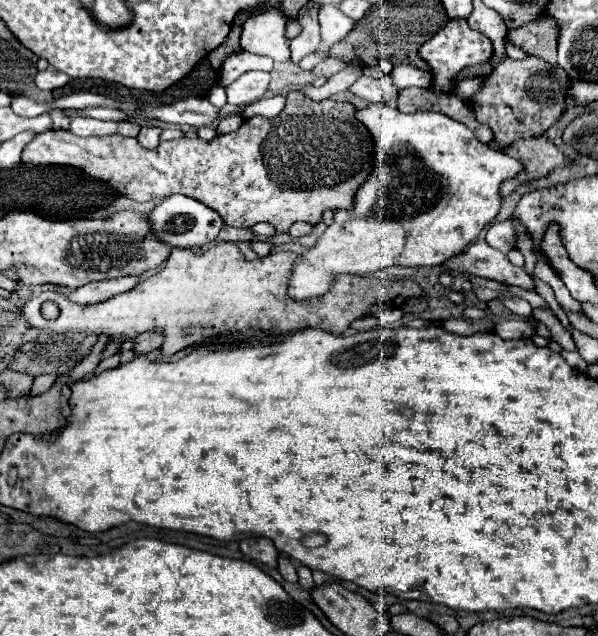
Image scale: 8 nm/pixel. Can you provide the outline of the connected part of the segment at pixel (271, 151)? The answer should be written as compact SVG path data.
M290 92L288 94L288 102L286 102L286 108L274 116L274 118L264 118L264 116L252 116L250 120L244 120L242 126L236 130L236 132L230 132L230 134L220 134L216 138L212 138L210 142L208 140L202 140L202 138L178 138L178 140L168 140L168 142L160 142L156 150L148 150L144 146L138 144L136 138L124 138L124 136L106 136L106 138L80 138L68 130L48 130L48 132L42 132L38 134L24 150L22 150L22 162L26 164L34 164L34 166L48 166L48 164L58 164L58 166L72 166L72 168L78 168L82 170L86 176L94 178L94 180L100 180L104 184L110 184L118 194L124 194L128 196L130 200L136 200L136 202L148 202L148 200L154 200L154 198L168 198L172 194L182 194L182 196L190 196L202 204L206 204L208 208L216 210L226 224L234 226L234 228L252 228L254 224L258 222L270 222L272 226L276 226L278 232L288 232L290 226L298 220L304 220L308 224L318 224L320 218L322 218L322 212L324 210L340 210L340 208L350 208L352 206L352 200L354 200L354 192L358 190L358 186L366 180L366 176L370 176L370 172L374 170L374 138L370 136L368 128L360 124L358 128L358 120L356 120L356 108L348 102L334 102L334 100L324 100L324 102L312 102L308 100L304 94L300 92Z

